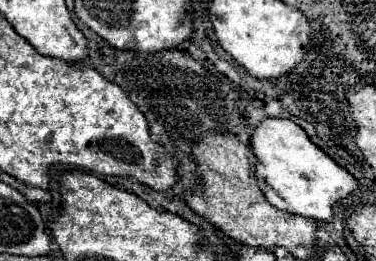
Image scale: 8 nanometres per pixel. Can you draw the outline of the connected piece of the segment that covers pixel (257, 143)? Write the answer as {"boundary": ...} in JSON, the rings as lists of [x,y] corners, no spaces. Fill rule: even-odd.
{"boundary":[[[263,120],[251,138],[251,150],[259,160],[257,178],[263,194],[283,212],[313,218],[317,222],[331,222],[333,206],[359,188],[359,182],[329,154],[315,146],[307,132],[291,120]]]}

